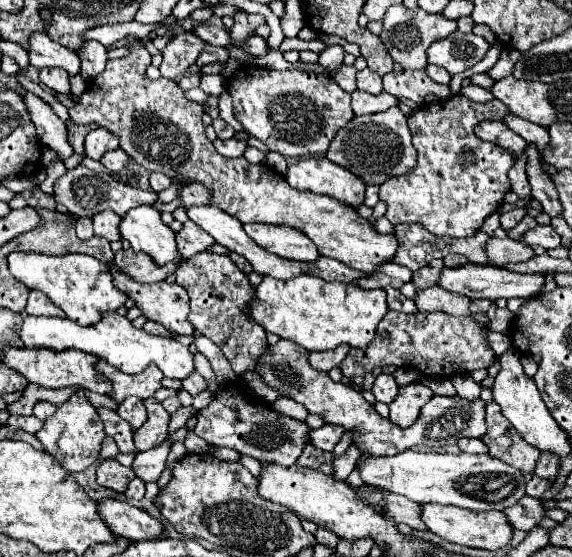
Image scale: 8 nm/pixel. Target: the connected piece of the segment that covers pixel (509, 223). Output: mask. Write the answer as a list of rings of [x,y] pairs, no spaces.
[[[507,208],[507,210],[501,214],[501,226],[503,226],[505,230],[517,226],[525,214],[527,214],[527,208]]]

